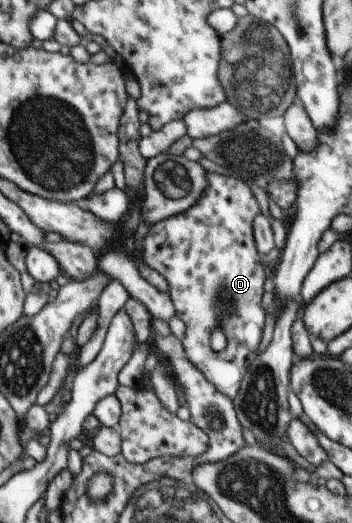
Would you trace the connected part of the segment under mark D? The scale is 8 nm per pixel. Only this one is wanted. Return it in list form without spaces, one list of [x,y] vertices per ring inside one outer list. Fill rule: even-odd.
[[[209,171],[207,175],[209,180],[209,186],[207,192],[205,192],[205,198],[198,200],[189,210],[181,213],[177,216],[166,218],[158,223],[152,224],[148,235],[145,237],[144,244],[142,245],[142,259],[151,267],[157,270],[157,272],[168,282],[168,292],[172,298],[173,306],[175,308],[176,316],[181,318],[186,326],[186,333],[182,339],[182,345],[185,349],[187,358],[201,371],[201,374],[213,384],[219,392],[222,392],[225,396],[233,399],[238,393],[241,386],[242,378],[245,376],[250,364],[256,359],[259,351],[259,343],[261,342],[261,335],[263,334],[263,328],[265,328],[265,316],[267,313],[261,305],[261,298],[263,293],[263,284],[265,279],[269,275],[268,267],[266,264],[261,263],[260,254],[256,247],[254,239],[254,218],[260,213],[259,205],[255,199],[253,192],[249,190],[247,184],[243,184],[241,180],[233,180],[233,178],[225,178],[225,176],[219,176],[219,174],[213,174]],[[219,328],[221,332],[226,336],[227,344],[223,350],[215,352],[210,345],[210,336],[213,330]]]

